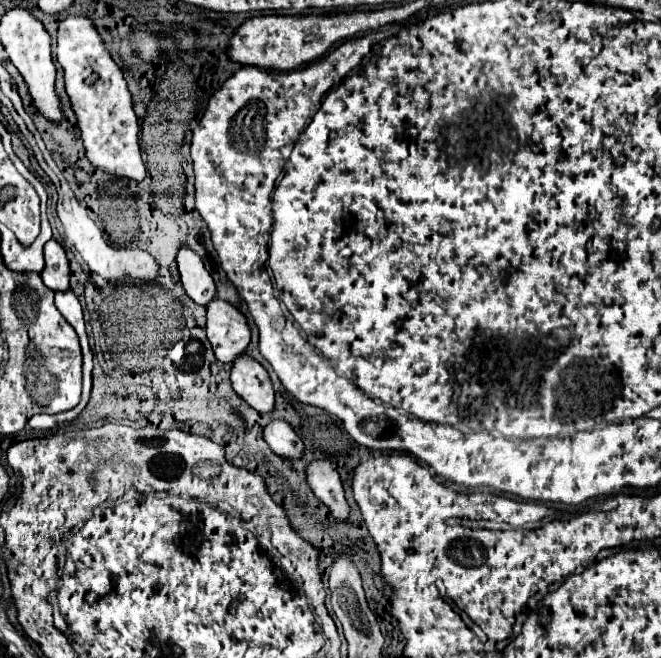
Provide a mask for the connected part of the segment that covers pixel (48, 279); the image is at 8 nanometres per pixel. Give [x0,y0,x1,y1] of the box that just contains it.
[42,240,70,292]

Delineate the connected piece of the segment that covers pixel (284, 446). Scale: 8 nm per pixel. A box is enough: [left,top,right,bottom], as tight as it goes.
[264,420,304,460]

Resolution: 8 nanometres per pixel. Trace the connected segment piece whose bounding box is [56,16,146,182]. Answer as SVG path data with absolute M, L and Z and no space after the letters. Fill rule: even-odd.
M68 16L60 22L56 58L64 70L66 92L78 116L78 128L82 132L86 158L90 164L116 178L142 182L146 168L140 150L140 126L132 110L130 92L122 70L110 58L92 20L84 16Z

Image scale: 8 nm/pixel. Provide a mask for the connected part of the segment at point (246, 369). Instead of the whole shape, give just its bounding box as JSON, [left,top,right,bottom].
[232,354,274,414]

